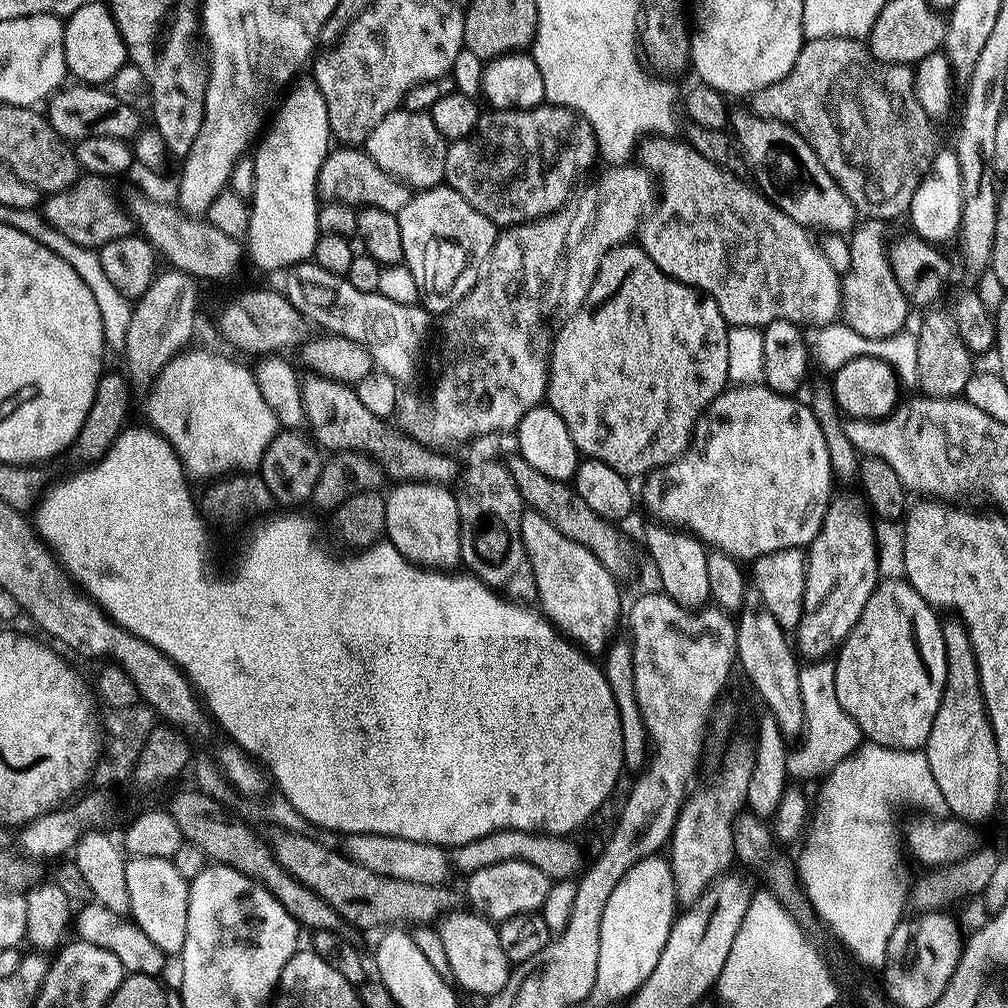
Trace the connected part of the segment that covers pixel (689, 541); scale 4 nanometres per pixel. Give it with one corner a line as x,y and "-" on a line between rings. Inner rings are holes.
652,522
644,532
644,544
648,547
649,558
656,563
656,576
660,579
659,587
664,595
678,602
683,608
693,610
709,603
710,581
706,570
709,549
703,540
687,530

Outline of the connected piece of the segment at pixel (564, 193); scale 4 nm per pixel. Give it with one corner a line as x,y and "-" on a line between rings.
543,103
536,108
498,108
485,111
466,138
449,143
444,178
478,214
490,218
497,226
528,224
561,211
572,196
580,176
598,160
598,141
590,122
574,110
557,104

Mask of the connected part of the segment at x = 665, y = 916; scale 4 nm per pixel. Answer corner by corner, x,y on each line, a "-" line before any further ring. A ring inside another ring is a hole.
657,854
640,860
629,872
614,886
614,894
610,902
606,902
606,910
602,910
602,930
598,942
598,974
596,985
592,991
602,1000
611,1005
616,1000
623,1001
632,997
639,989
658,962
658,954
662,954
662,946
666,946
668,931
672,928
672,921
678,912
676,887
672,877
672,865
663,855

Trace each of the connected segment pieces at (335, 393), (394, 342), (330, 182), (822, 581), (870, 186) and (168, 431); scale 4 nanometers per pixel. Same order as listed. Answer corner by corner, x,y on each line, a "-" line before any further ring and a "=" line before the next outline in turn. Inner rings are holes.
308,374
301,379
300,393
307,431
321,449
329,448
327,451
332,454
365,452
384,469
385,477
392,479
393,476
396,482
427,482
448,486
457,479
456,460
448,456
452,454
427,448
395,427
387,428
384,425
387,423
381,417
370,414
370,410
358,402
355,387
339,384
337,380
325,376
=
310,260
291,266
285,276
286,280
282,285
285,296
311,325
320,326
319,329
325,333
358,342
372,356
373,367
394,378
398,384
404,384
413,378
432,320
431,315
424,308
417,304
393,302
390,298
381,296
380,292
360,292
347,277
330,274
328,270
323,270
=
336,146
329,151
318,170
316,190
321,201
337,200
340,204
351,204
360,208
377,208
398,213
414,195
407,184
396,180
370,154
360,146
=
837,495
818,534
806,548
808,569
804,613
799,626
794,629
794,644
799,655
808,656
809,661
823,661
839,649
850,630
854,630
858,618
862,618
862,610
866,610
866,602
870,602
870,594
874,594
882,576
876,524
857,500
852,496
=
831,36
821,40
808,40
800,49
790,74
751,93
750,108
761,118
783,120
797,128
802,138
806,138
806,142
810,142
810,146
818,154
822,166
826,166
828,173
848,195
857,213
874,220
891,222
895,216
903,217
907,213
914,198
914,190
918,190
925,174
932,168
932,159
938,151
936,132
932,129
934,121
926,114
926,110
922,110
922,102
918,102
915,71
907,64
883,64
881,60
876,60
876,82
864,86
862,96
848,98
848,102
844,102
848,106
828,108
828,104
832,102
826,100
826,90
838,78
836,72
840,72
840,58
850,58
849,37
=
194,348
172,357
172,361
160,371
156,381
148,389
147,423
164,436
166,442
170,442
189,477
197,476
203,482
208,482
237,472
251,473
259,469
262,454
278,431
274,410
270,410
270,406
266,406
266,401
262,399
251,367
243,368
216,352
203,352
200,348

